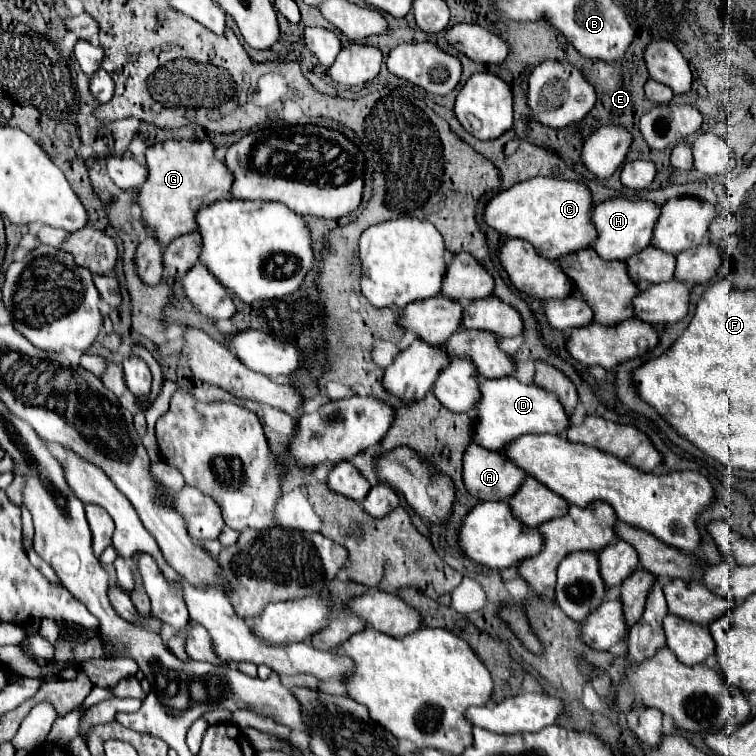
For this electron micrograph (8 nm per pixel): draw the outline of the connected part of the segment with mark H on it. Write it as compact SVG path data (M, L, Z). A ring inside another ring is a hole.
M624 197L608 199L596 205L592 211L592 223L594 223L594 229L598 231L598 237L590 249L596 251L600 259L626 261L630 255L650 245L652 229L654 229L658 215L660 215L660 205L650 203L650 201L628 201Z

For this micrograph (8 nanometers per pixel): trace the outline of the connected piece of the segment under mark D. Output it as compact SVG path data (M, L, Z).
M514 377L500 379L480 379L480 401L476 405L476 419L472 431L472 443L486 447L490 451L502 449L506 443L524 433L554 433L562 435L568 429L568 417L554 393L540 387L524 385Z

